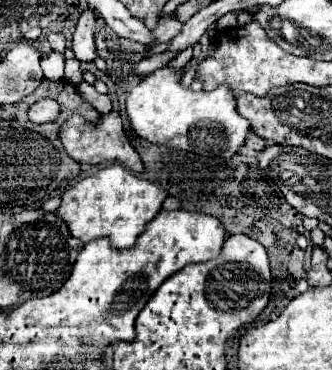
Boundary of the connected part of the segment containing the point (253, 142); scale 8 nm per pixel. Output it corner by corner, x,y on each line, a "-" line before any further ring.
248,131
246,143
244,143
244,147
242,147
242,153
244,153
244,155
248,155
248,153
258,153
260,149
264,149
264,145
266,145
264,139
260,139
258,135
254,135
252,131

